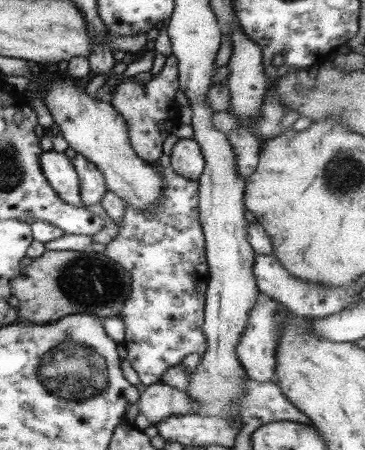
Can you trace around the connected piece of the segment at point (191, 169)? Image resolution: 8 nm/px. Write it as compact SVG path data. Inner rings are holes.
M193 138L179 139L169 157L173 171L185 179L198 180L205 167L201 148Z

